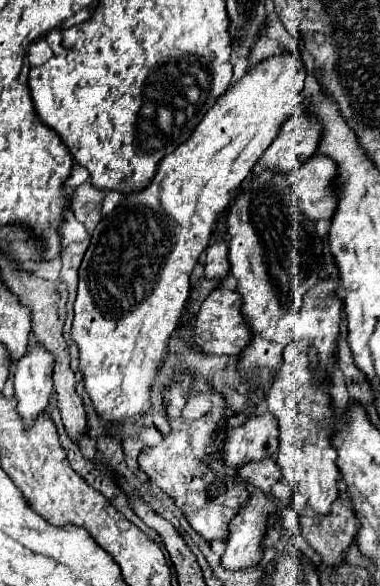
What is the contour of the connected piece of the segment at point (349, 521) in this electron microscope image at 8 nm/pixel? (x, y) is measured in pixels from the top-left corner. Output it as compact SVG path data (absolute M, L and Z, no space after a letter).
M338 498L326 516L318 516L310 506L300 514L302 534L312 544L314 552L324 564L338 566L342 562L342 552L352 544L358 534L358 518L348 500Z

